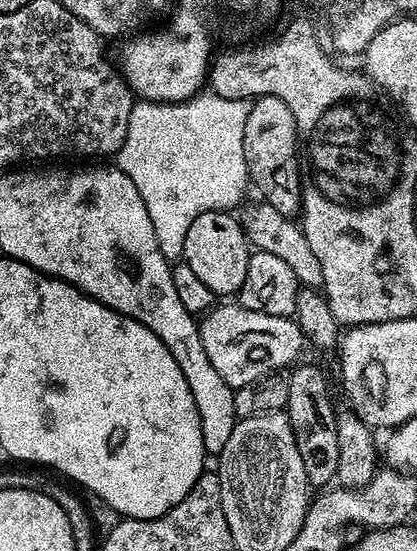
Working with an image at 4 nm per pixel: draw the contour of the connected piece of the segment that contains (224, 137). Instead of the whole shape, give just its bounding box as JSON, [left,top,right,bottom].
[116,94,251,262]

